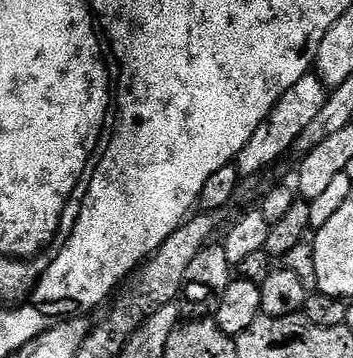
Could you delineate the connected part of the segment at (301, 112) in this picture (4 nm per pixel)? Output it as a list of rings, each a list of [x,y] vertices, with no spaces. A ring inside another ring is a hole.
[[[308,74],[297,78],[297,82],[293,82],[293,86],[289,86],[289,90],[281,94],[281,98],[271,107],[270,114],[264,118],[261,126],[253,130],[253,138],[245,142],[245,146],[235,157],[233,163],[238,168],[240,177],[258,177],[258,172],[273,167],[287,151],[290,153],[295,147],[297,138],[305,130],[305,126],[309,126],[309,122],[313,122],[313,118],[321,114],[321,106],[325,106],[328,95],[329,89],[318,75]]]

